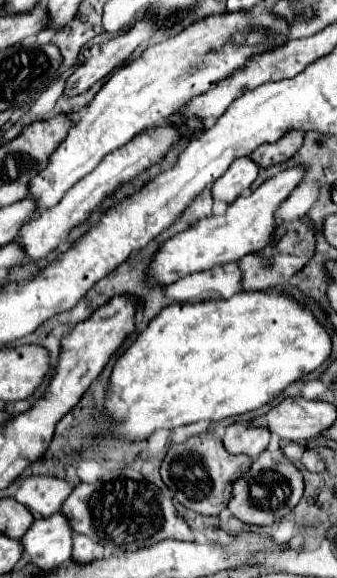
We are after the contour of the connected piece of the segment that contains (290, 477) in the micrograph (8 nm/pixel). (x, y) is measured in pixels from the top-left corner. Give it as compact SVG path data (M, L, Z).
M264 451L252 467L234 481L232 499L228 503L230 513L246 525L272 525L286 517L300 501L304 491L304 481L300 471L278 451Z

